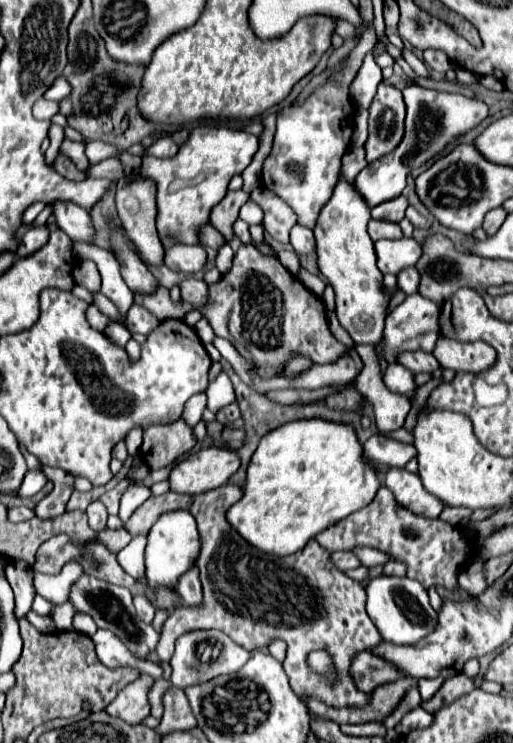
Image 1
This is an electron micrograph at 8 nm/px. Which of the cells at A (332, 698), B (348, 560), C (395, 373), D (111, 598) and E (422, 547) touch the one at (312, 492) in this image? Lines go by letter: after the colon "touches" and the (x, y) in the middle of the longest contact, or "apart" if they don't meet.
A: touches (250, 542)
B: apart
C: apart
D: apart
E: touches (351, 513)

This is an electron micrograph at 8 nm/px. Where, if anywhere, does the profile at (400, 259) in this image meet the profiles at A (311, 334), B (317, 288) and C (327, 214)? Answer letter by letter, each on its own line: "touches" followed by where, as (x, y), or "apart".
A: apart
B: apart
C: touches (376, 259)

